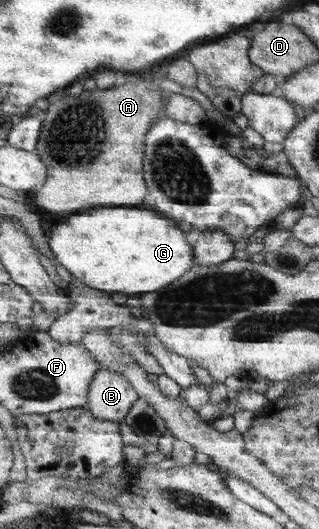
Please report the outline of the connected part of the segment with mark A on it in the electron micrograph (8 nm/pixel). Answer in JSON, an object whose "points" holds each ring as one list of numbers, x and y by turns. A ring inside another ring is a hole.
{"points":[[140,76,133,77,131,81,128,81,122,86,114,86,114,88,108,88,108,90,102,90,102,88,96,86,95,90,82,91,78,96,72,96,72,94,65,95,62,99,54,102,49,106,47,116,43,121,43,127,41,132,41,141,38,143,37,153,41,155,43,162,48,166,50,170,50,178,46,181,43,188,33,192,35,202,42,211,48,211,54,214,60,214,60,217,68,216,68,214,74,214,74,212,80,212,80,210,90,210,94,206,140,206,144,204,146,196,148,196,148,188,146,188,146,182,144,182,144,150,146,150,146,138,148,132,152,128,152,124,156,122,160,116,165,116,165,92,156,90,148,90,148,81,143,80]]}

